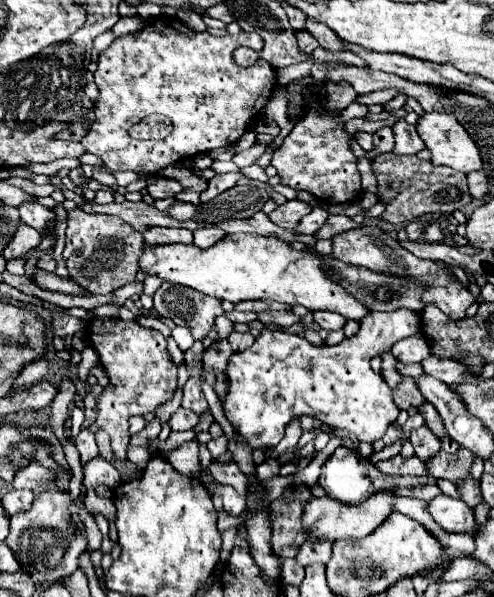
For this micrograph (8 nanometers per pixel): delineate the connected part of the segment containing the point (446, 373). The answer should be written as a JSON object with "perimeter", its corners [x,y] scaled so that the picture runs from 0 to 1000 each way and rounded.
{"perimeter":[[[864,596],[864,603],[856,603],[852,616],[881,630],[885,637],[901,640],[901,643],[921,643],[921,640],[937,640],[937,637],[949,637],[957,633],[953,626],[941,623],[937,610],[925,610],[921,603],[897,603],[897,600],[885,600],[885,596]]]}

